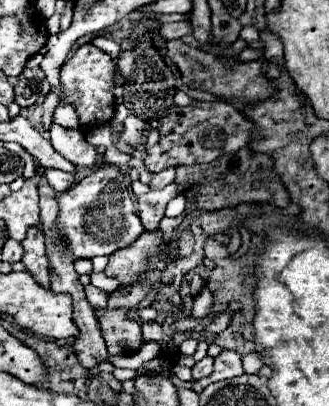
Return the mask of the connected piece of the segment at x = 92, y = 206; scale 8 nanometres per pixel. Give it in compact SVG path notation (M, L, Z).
M101 162L99 168L95 168L71 190L59 194L57 200L61 210L61 236L69 244L75 258L93 258L99 254L109 256L111 252L131 244L143 230L135 210L135 200L131 196L129 184L125 182L125 172L115 164Z

